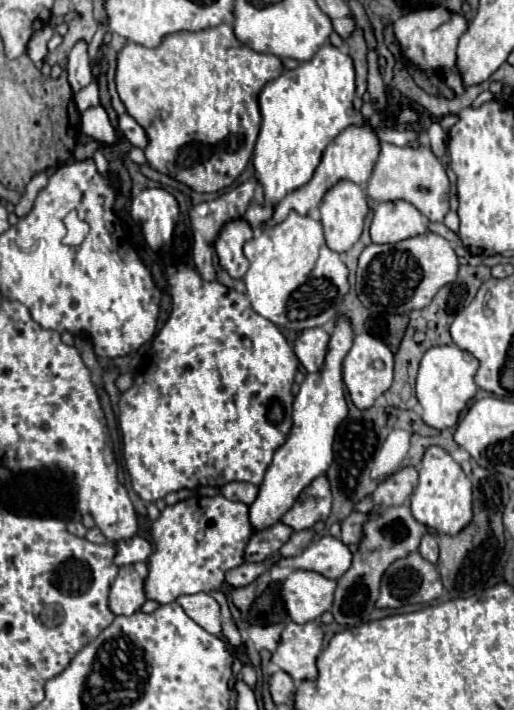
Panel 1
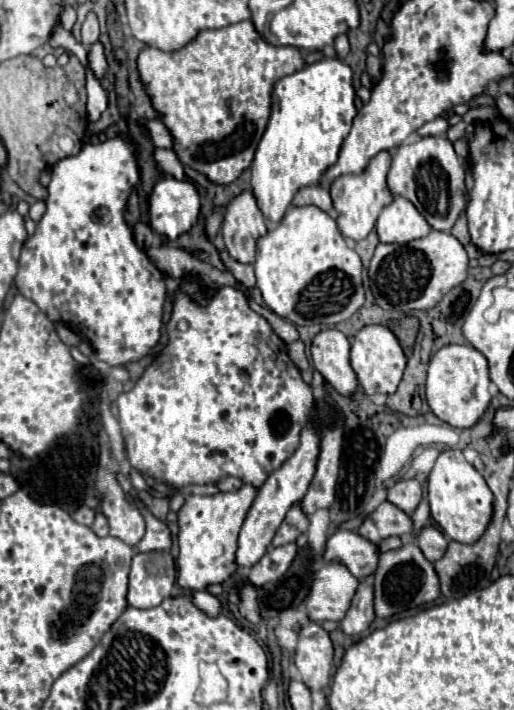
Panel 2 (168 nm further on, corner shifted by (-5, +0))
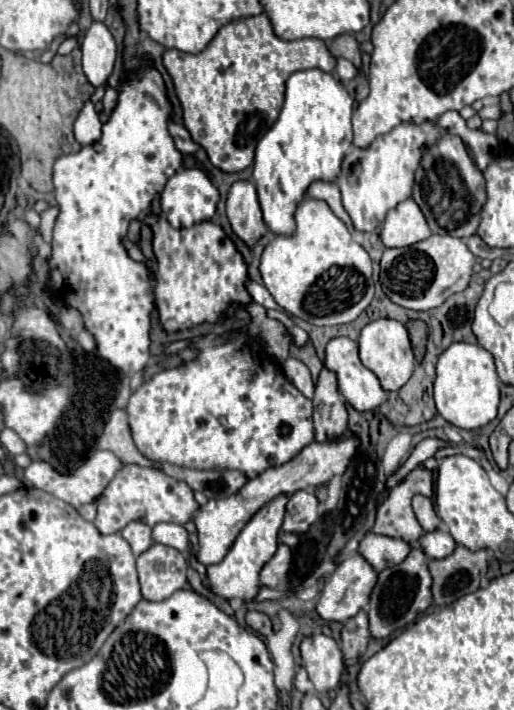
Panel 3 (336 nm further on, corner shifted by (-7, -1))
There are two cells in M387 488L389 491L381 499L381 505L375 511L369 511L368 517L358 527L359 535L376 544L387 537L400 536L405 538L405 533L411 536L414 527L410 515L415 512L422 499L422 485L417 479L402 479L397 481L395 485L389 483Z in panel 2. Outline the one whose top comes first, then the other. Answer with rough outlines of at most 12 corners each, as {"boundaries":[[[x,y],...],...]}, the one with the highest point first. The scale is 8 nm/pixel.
{"boundaries":[[[417,479],[389,483],[386,501],[408,515],[422,499],[422,485]],[[384,498],[358,527],[376,544],[411,536],[410,515]]]}

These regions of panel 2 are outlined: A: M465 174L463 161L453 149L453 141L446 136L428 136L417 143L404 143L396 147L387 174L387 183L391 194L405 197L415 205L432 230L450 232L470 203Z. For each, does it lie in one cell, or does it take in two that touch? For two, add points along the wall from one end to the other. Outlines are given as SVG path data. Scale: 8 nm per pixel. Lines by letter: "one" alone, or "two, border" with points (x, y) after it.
A: one

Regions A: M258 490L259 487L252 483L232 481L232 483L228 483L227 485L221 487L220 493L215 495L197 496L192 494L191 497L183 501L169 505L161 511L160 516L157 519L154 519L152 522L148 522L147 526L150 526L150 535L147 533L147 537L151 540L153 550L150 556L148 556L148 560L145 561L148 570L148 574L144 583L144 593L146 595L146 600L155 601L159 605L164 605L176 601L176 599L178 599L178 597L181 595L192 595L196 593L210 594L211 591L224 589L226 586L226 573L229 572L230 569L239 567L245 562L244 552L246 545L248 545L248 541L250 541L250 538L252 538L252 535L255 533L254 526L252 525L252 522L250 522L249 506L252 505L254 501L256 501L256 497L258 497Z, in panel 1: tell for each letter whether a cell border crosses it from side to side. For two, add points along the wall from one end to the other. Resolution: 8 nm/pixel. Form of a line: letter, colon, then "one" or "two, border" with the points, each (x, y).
A: two, border (219, 493), (230, 500), (244, 502), (248, 506)

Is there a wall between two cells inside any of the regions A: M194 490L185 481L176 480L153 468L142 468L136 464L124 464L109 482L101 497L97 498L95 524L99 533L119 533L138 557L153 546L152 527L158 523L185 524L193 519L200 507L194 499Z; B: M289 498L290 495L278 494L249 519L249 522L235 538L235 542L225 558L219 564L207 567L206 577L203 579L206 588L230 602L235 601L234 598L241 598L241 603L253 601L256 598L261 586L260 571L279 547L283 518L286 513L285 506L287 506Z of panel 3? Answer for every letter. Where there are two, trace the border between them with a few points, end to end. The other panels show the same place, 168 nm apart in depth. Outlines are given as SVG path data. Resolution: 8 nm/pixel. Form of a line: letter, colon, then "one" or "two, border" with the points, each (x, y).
A: two, border (151, 527), (144, 521), (134, 519), (129, 521), (118, 532)
B: one

